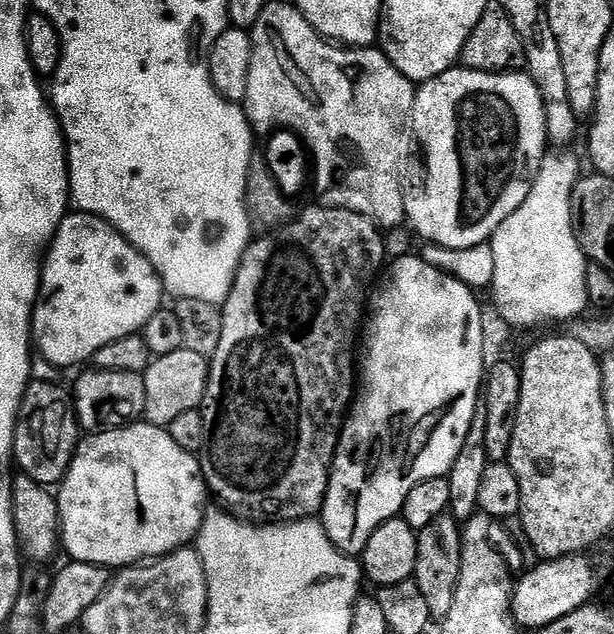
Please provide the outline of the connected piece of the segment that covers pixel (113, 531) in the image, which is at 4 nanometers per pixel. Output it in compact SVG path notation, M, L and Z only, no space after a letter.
M136 420L128 425L120 426L118 430L101 430L84 437L75 448L75 459L67 470L67 475L57 490L57 501L59 504L59 524L61 527L61 546L67 549L67 558L76 562L88 562L94 566L104 568L131 568L144 560L159 560L164 556L171 556L174 550L182 548L186 542L196 541L199 529L203 527L203 515L208 509L209 491L207 481L203 479L203 467L200 459L195 458L171 435L170 429L161 426L152 426L146 420Z

